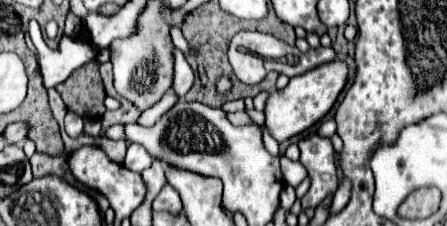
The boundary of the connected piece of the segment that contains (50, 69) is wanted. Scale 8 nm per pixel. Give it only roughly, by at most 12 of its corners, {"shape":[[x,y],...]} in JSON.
{"shape":[[36,22],[28,36],[38,52],[44,88],[54,88],[96,54],[66,34],[50,50]]}

